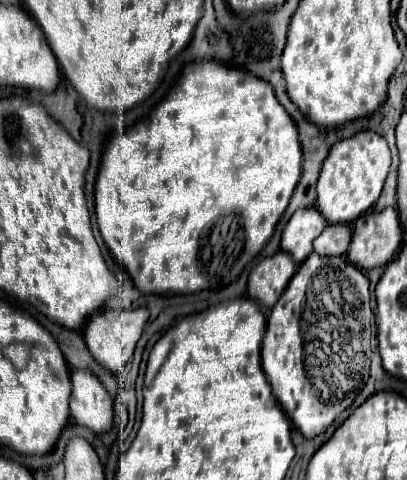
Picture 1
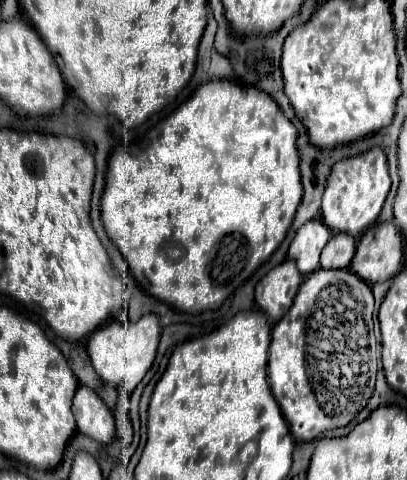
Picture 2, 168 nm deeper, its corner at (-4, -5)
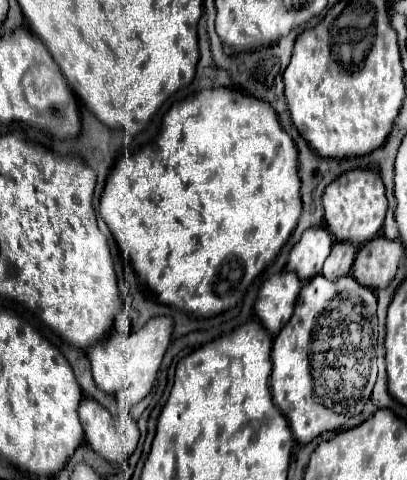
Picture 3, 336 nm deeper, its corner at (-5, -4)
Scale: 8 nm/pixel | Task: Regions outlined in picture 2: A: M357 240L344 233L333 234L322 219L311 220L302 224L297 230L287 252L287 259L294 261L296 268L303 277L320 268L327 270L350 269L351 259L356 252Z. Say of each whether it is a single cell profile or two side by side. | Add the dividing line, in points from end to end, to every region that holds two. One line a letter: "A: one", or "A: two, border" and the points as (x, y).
A: two, border (333, 234), (321, 250), (319, 256), (320, 267)

